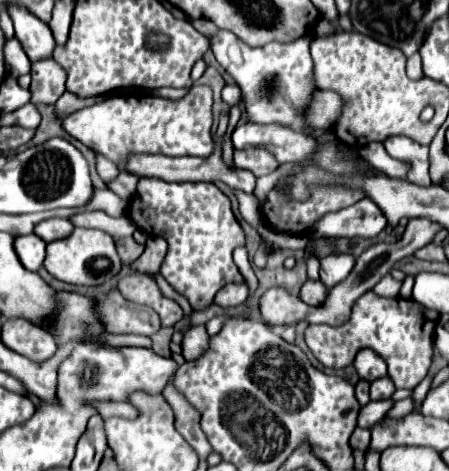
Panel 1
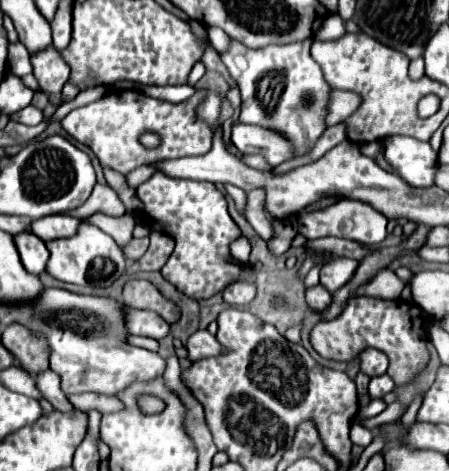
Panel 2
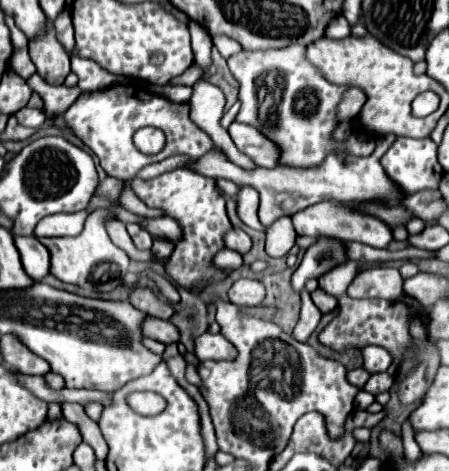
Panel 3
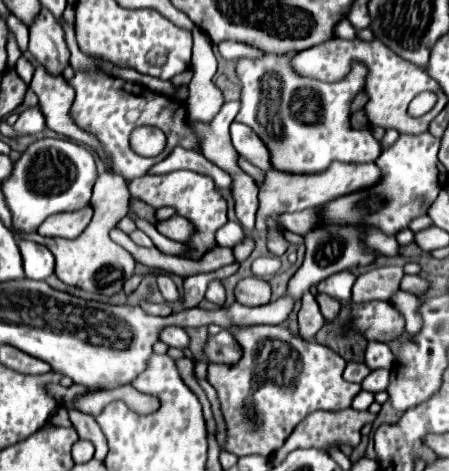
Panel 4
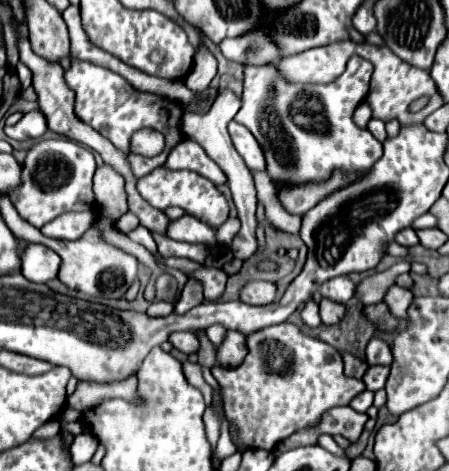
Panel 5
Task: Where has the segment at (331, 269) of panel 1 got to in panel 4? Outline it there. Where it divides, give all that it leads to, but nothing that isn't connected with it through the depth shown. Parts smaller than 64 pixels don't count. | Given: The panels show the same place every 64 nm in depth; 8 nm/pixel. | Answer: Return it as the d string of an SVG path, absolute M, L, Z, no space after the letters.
M340 272L340 276L330 276L328 280L322 280L316 288L320 294L328 294L340 302L350 302L354 282L356 276L352 272Z

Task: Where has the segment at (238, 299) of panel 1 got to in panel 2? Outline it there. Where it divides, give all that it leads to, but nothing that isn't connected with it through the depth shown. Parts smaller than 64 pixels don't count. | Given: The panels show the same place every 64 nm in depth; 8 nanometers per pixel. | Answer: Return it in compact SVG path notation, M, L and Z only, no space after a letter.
M236 280L224 288L224 302L232 306L250 304L256 298L256 284L250 280Z

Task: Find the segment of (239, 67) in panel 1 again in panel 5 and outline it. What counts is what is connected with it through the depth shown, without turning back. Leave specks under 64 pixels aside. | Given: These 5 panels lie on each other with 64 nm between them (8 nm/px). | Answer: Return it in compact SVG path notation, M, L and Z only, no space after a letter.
M352 56L344 74L330 84L286 84L284 80L280 80L274 66L268 68L246 66L242 108L238 110L234 120L244 124L262 146L266 158L266 172L274 186L292 188L300 184L320 184L332 178L334 170L342 170L344 174L366 172L376 164L376 160L380 160L382 142L378 142L368 130L358 128L352 120L356 106L362 104L368 96L372 70L374 68L368 60Z

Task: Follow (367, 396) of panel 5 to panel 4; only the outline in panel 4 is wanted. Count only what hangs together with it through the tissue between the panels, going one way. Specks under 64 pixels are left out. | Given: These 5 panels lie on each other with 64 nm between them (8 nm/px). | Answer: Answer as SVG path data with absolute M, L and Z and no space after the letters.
M362 390L362 392L354 398L352 408L354 408L354 410L368 410L368 406L370 406L372 402L374 402L374 394L372 394L372 392Z

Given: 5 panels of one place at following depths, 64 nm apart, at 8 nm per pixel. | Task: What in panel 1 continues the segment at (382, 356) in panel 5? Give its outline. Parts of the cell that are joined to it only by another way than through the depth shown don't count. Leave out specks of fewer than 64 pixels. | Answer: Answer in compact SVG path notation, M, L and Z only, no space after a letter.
M364 348L364 350L358 352L354 366L356 366L358 376L368 380L368 382L386 374L386 362L382 360L382 356L376 356L376 352L370 350L370 348Z

